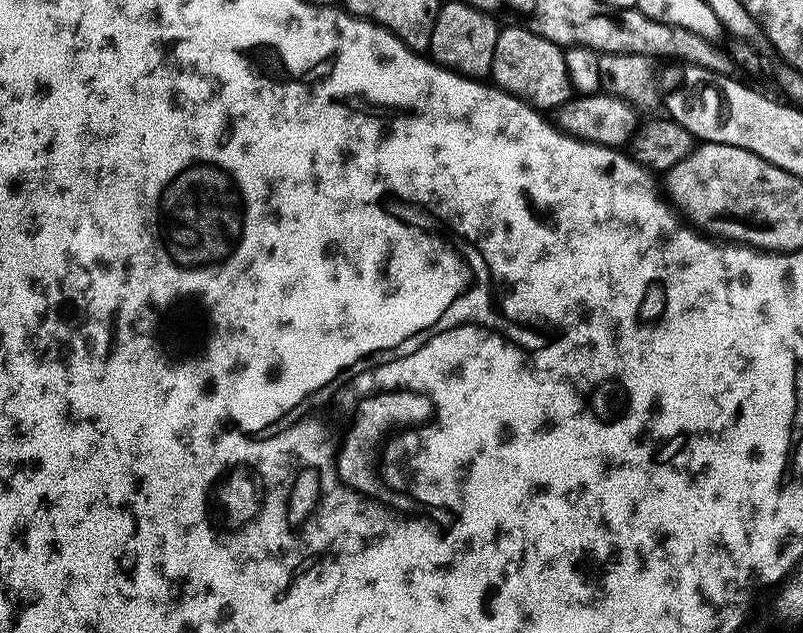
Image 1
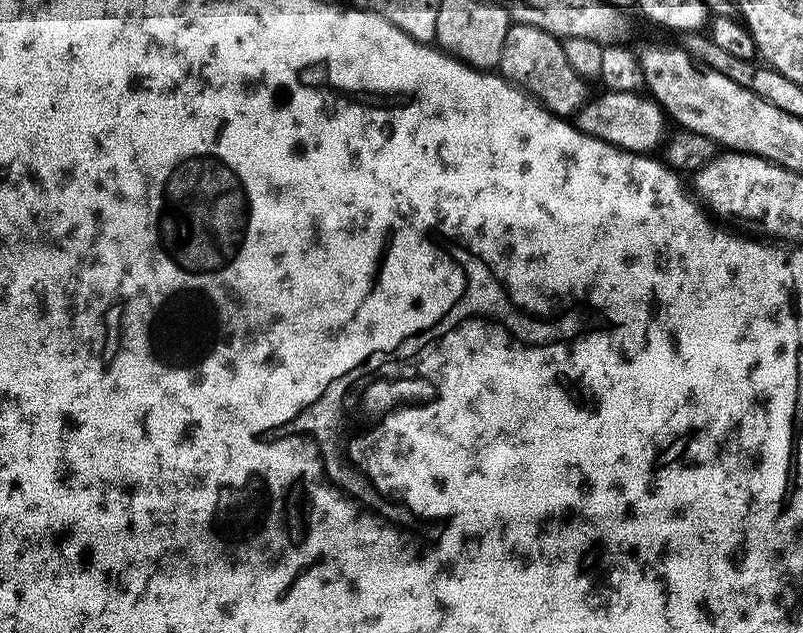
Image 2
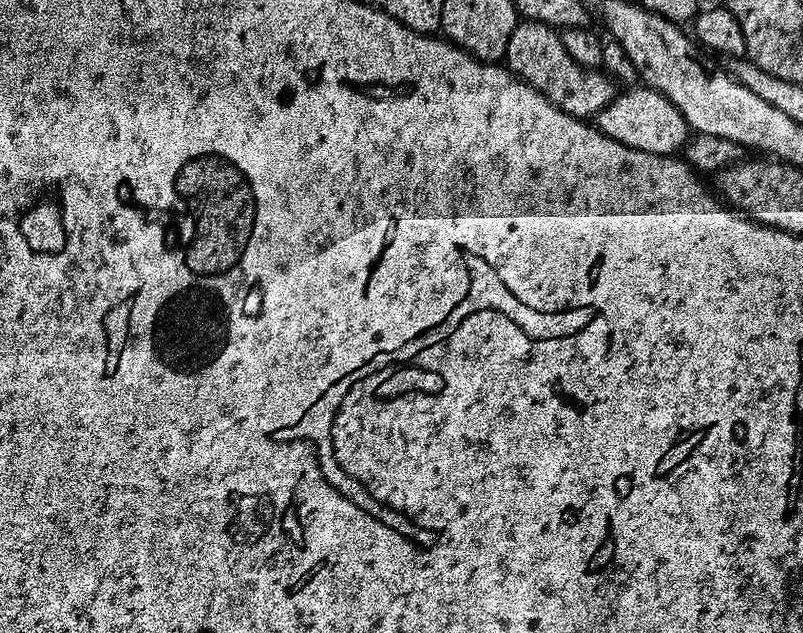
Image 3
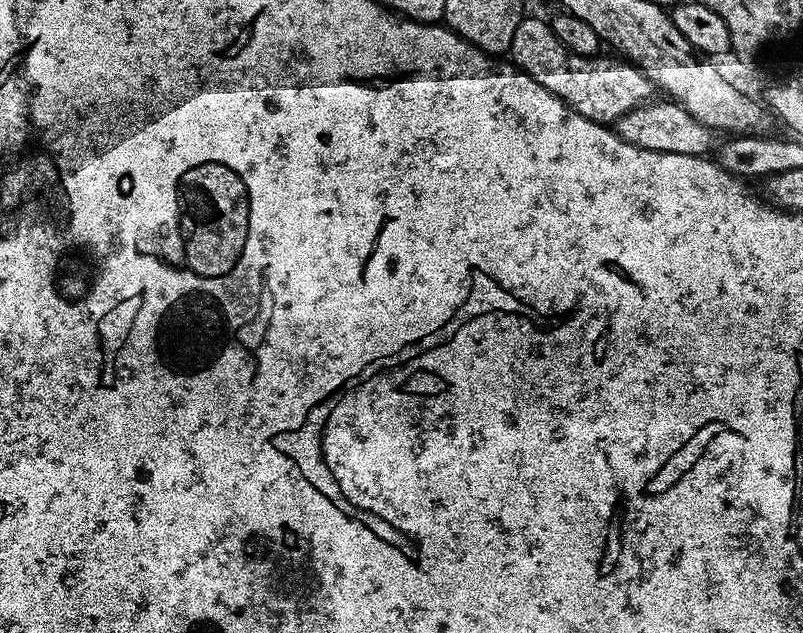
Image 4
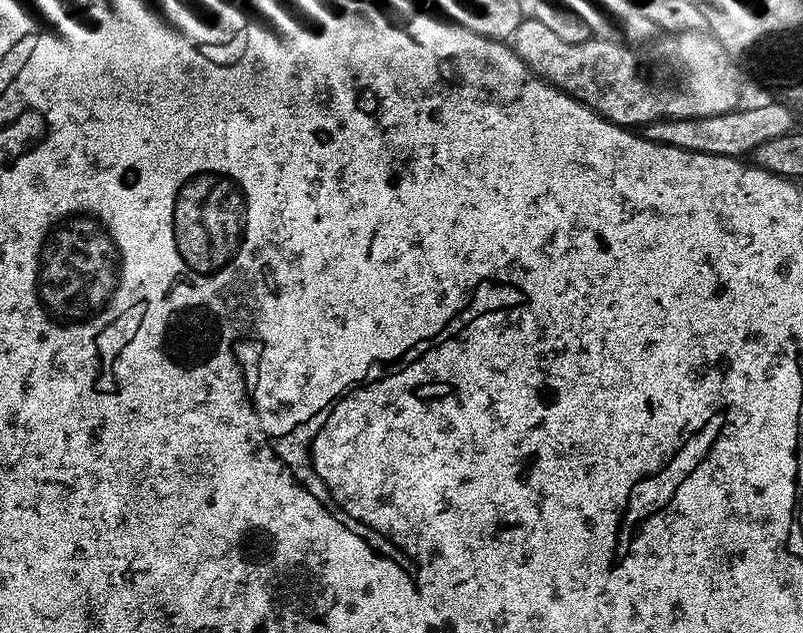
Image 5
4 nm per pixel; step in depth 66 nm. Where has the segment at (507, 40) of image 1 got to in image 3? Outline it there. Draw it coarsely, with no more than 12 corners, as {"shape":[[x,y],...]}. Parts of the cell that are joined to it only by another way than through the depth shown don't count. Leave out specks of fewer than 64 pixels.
{"shape":[[517,23],[503,63],[567,116],[595,117],[618,92],[578,66],[560,32]]}

